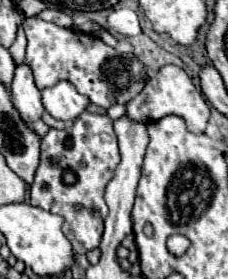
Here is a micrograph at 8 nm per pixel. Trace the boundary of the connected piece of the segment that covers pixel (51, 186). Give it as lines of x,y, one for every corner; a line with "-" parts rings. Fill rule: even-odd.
83,112
69,128
49,130
41,138
41,164
29,188
31,204
63,216
63,234
75,254
85,254
99,246
107,206
103,200
105,186
119,164
117,136
109,116

